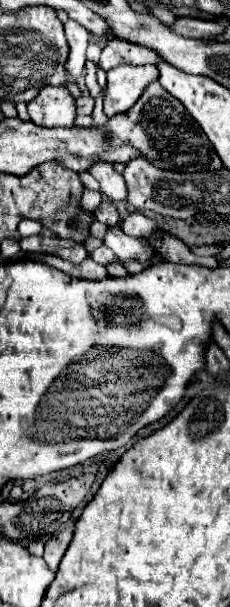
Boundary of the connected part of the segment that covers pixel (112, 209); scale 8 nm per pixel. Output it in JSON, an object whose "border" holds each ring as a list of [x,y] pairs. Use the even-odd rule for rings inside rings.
{"border":[[[102,200],[100,202],[100,206],[94,210],[94,216],[96,216],[96,220],[100,220],[102,224],[106,224],[106,226],[116,226],[118,222],[120,222],[120,216],[118,216],[118,210],[116,210],[116,206],[110,202],[110,200]]]}

